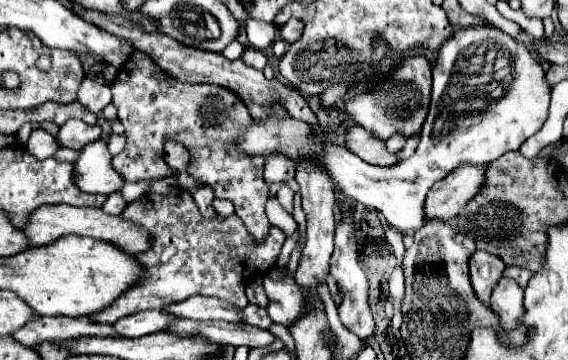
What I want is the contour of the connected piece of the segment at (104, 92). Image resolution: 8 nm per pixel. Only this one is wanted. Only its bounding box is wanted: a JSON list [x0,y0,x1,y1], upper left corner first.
[78,79,112,115]

